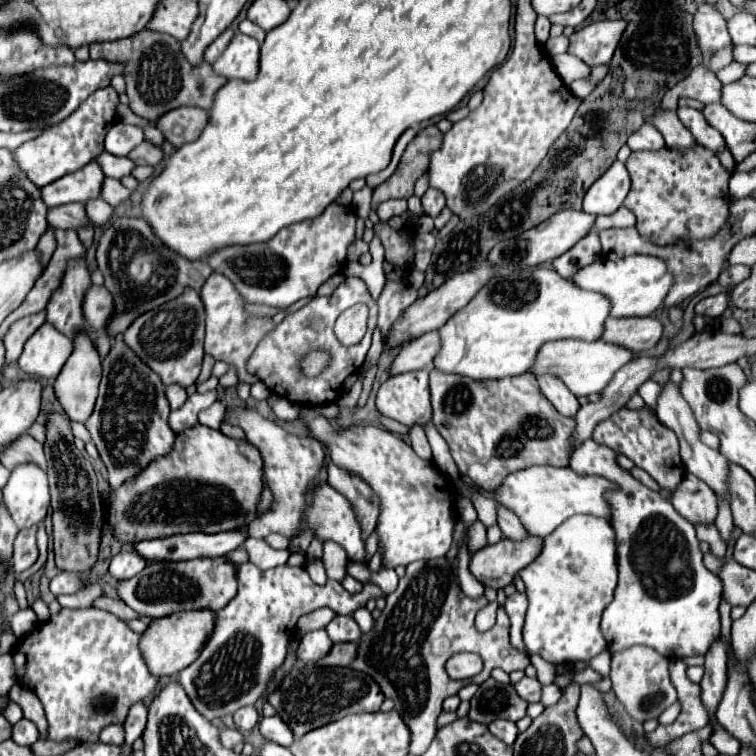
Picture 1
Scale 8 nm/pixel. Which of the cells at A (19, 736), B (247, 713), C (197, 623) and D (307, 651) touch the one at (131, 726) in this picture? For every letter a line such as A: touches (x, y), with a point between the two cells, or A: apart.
A: apart
B: apart
C: apart
D: apart

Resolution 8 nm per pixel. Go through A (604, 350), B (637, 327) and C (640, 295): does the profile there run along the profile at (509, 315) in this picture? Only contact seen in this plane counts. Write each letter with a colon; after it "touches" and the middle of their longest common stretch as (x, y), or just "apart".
A: touches (561, 339)
B: touches (604, 326)
C: touches (596, 291)

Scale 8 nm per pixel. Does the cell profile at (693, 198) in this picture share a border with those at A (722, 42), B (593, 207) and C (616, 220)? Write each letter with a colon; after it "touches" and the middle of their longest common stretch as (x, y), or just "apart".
A: apart
B: touches (630, 183)
C: touches (631, 212)

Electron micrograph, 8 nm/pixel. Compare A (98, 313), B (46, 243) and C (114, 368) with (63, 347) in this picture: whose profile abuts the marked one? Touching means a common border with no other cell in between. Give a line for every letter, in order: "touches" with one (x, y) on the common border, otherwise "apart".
A: apart
B: apart
C: apart

